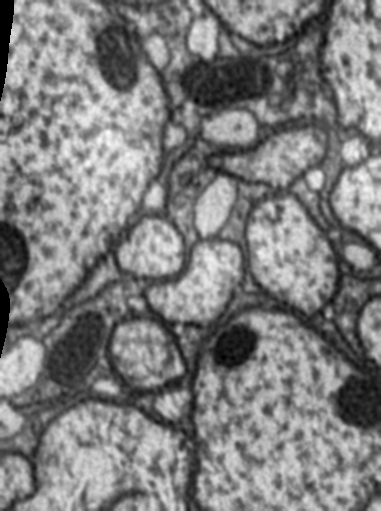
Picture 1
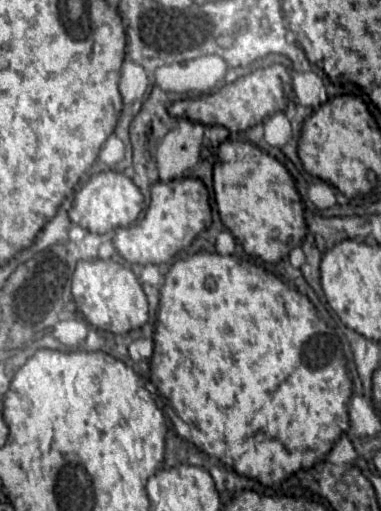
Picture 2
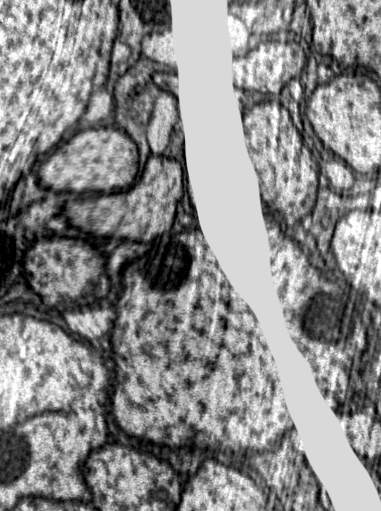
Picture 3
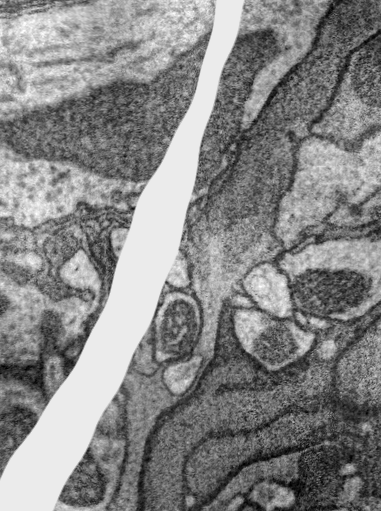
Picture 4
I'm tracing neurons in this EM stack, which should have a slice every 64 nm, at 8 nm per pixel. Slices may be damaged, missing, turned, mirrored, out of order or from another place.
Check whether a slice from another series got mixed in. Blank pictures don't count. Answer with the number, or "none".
4

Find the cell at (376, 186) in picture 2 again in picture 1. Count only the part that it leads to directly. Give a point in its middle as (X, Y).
(379, 199)

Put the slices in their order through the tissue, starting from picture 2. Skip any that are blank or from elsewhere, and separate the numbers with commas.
2, 1, 3

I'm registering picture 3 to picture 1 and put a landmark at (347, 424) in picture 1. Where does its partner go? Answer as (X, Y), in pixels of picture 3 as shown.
(308, 339)

